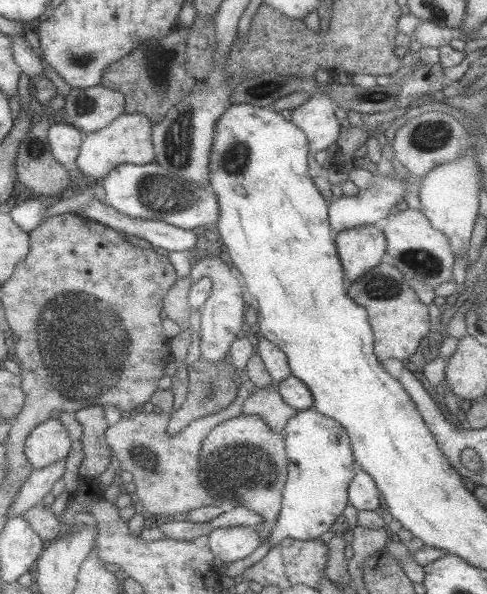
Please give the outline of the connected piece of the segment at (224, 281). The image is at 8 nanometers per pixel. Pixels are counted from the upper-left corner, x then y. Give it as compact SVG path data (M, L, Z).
M207 251L205 255L197 255L191 269L190 279L198 281L201 277L210 277L213 281L212 291L206 300L205 307L200 311L201 319L201 344L202 355L206 361L216 363L225 359L230 351L230 345L242 335L246 305L245 290L238 275L232 275L230 266L226 265L220 257L212 255Z

